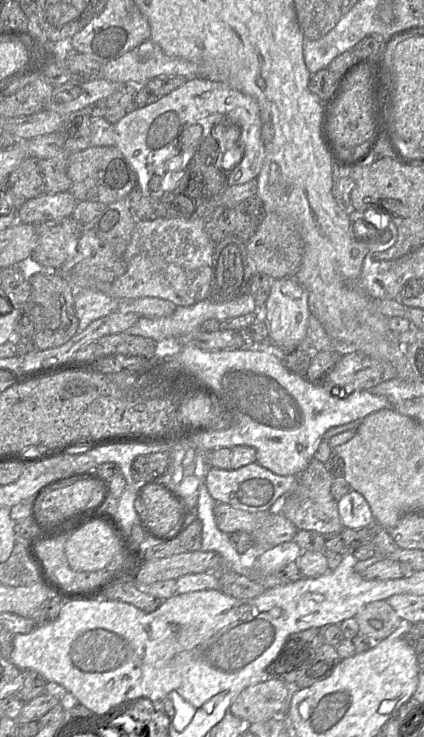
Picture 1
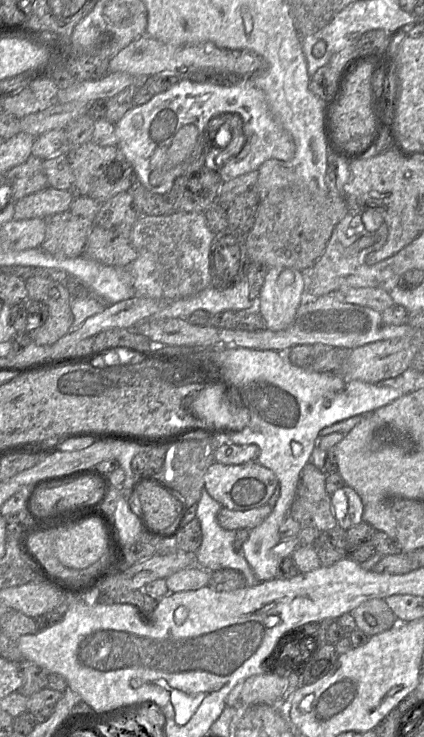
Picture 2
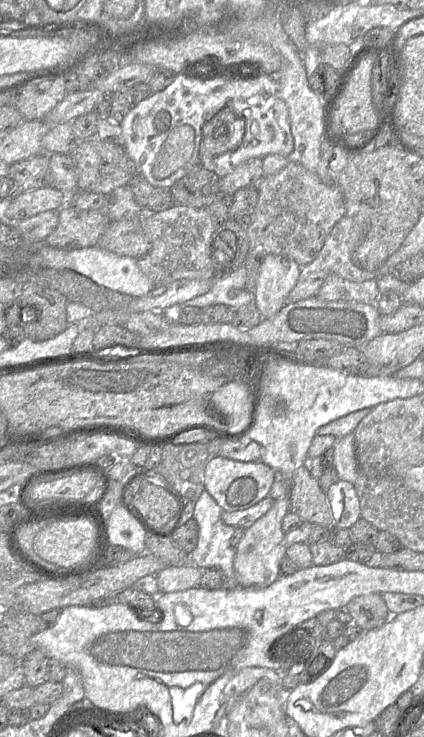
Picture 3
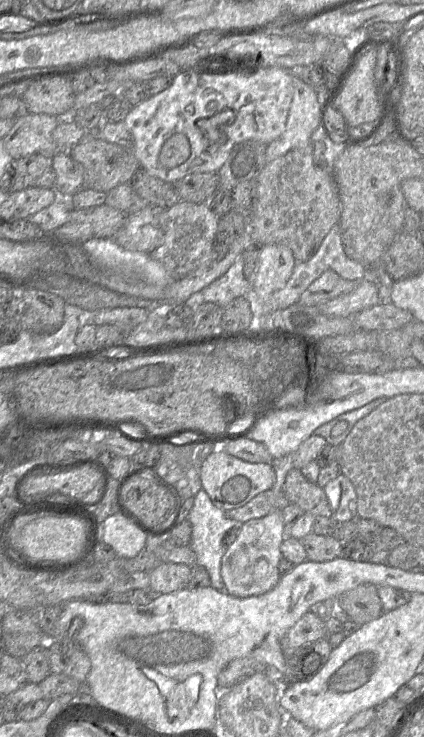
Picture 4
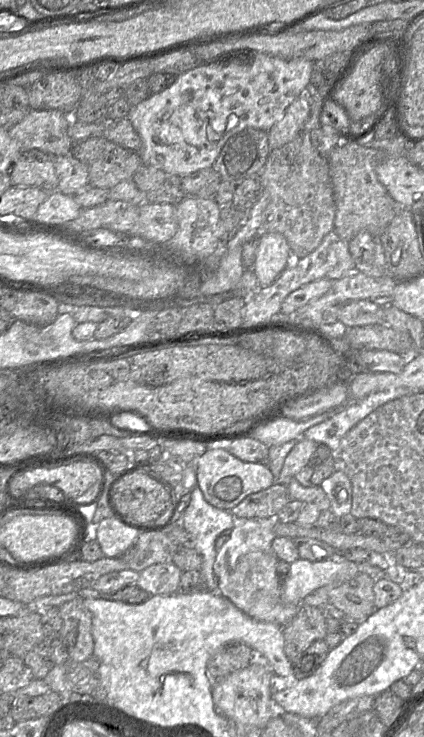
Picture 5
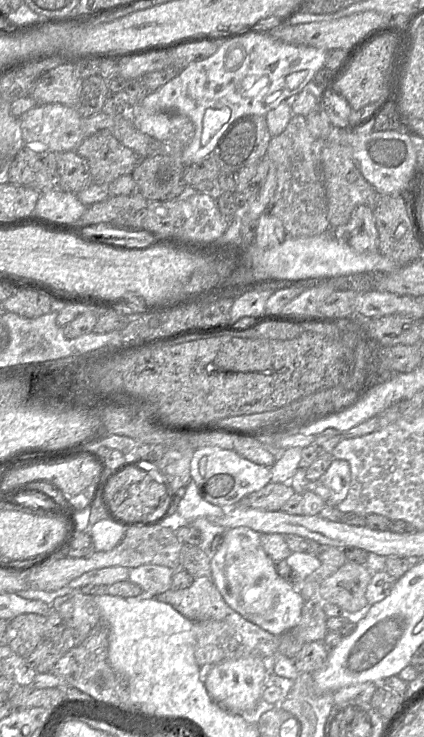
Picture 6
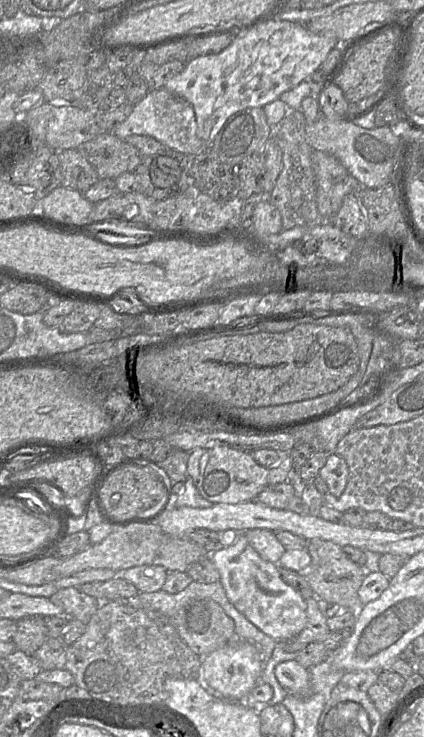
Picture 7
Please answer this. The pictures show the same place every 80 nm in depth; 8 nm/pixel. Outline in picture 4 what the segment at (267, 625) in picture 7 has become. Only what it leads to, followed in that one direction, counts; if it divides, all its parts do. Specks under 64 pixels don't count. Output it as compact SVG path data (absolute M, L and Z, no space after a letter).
M281 511L243 523L236 540L228 547L221 560L224 590L239 598L258 596L272 590L280 580L278 565L283 557L280 545L286 536L287 529Z

